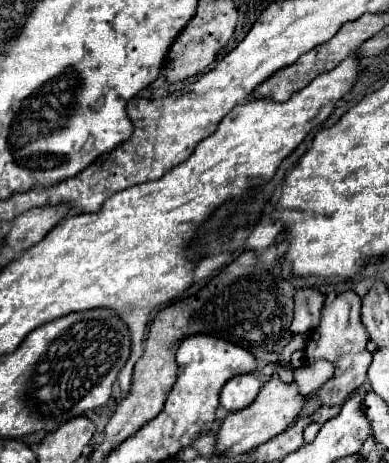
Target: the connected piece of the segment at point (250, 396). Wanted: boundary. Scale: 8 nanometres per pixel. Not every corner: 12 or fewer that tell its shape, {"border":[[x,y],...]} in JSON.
{"border":[[253,373],[225,383],[221,405],[227,411],[251,405],[261,389]]}

